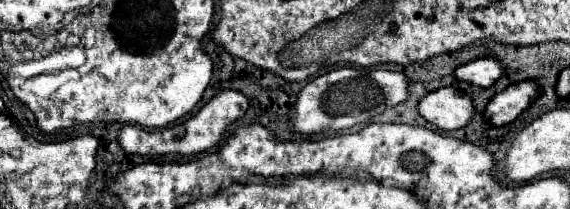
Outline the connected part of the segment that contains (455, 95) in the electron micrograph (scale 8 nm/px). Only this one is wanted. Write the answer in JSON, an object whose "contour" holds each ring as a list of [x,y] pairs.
{"contour":[[[440,88],[430,92],[418,104],[420,116],[440,130],[458,130],[466,126],[472,110],[472,100],[456,88]]]}

